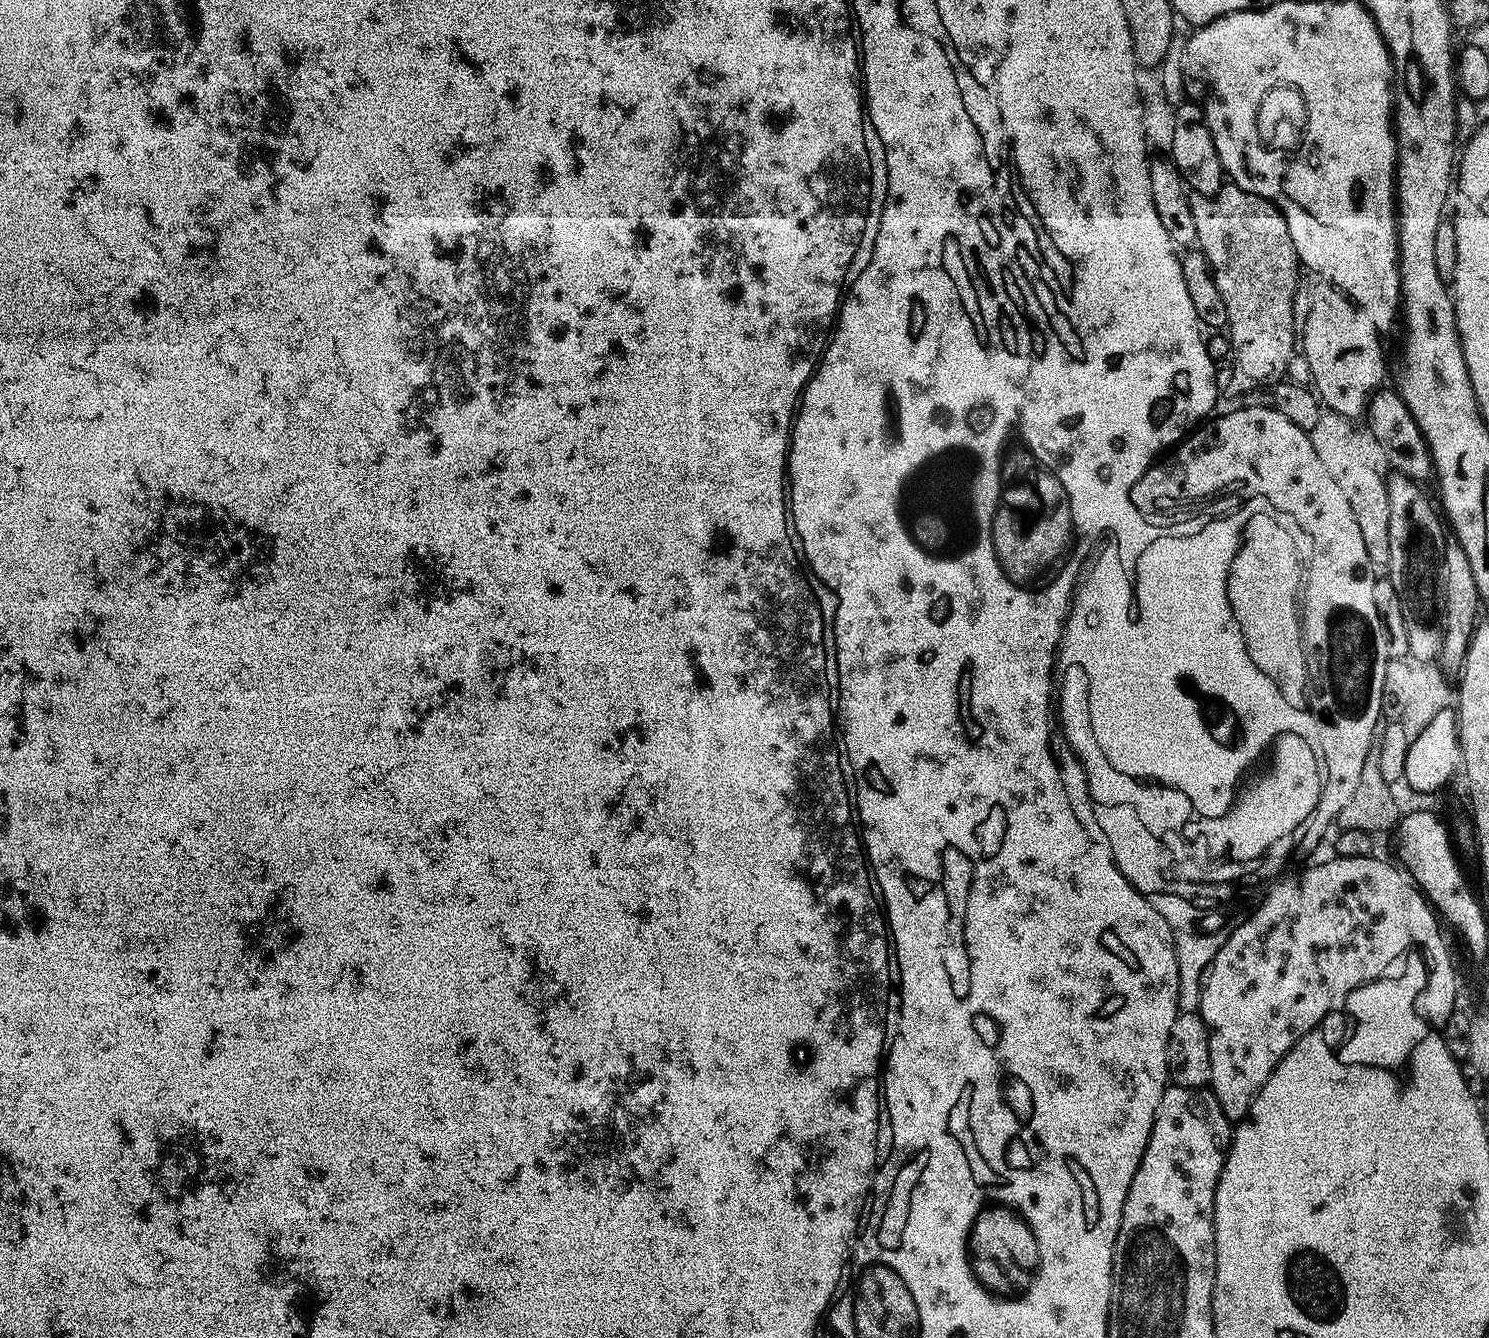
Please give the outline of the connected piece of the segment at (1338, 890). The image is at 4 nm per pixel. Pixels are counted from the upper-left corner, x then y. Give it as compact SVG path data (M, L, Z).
M1356 856L1353 860L1334 860L1330 864L1324 864L1309 871L1301 871L1299 876L1302 878L1302 882L1298 883L1302 884L1302 886L1286 886L1284 883L1276 884L1277 889L1272 898L1278 900L1278 904L1268 906L1268 910L1263 907L1253 911L1247 917L1249 920L1236 933L1231 933L1228 936L1226 946L1218 954L1218 958L1208 970L1204 990L1204 1003L1202 1005L1202 1015L1208 1021L1208 1033L1210 1034L1212 1084L1214 1085L1216 1098L1225 1110L1231 1109L1231 1104L1245 1103L1244 1105L1247 1105L1250 1097L1258 1088L1258 1080L1256 1084L1256 1080L1251 1074L1254 1072L1272 1073L1295 1045L1294 1038L1296 1034L1306 1032L1317 1025L1318 1022L1322 1022L1322 1018L1326 1018L1326 1014L1330 1010L1337 1009L1337 1005L1340 1004L1341 1000L1345 999L1351 988L1355 988L1356 984L1363 983L1363 980L1371 980L1372 977L1381 972L1385 960L1394 958L1399 953L1417 949L1423 953L1424 959L1429 964L1428 991L1423 993L1422 998L1416 1002L1417 1012L1422 1014L1422 1018L1429 1025L1438 1026L1437 1029L1440 1030L1444 1029L1447 1022L1458 1010L1458 1004L1456 1003L1460 1000L1460 980L1456 977L1455 966L1452 965L1452 952L1448 949L1448 944L1444 941L1443 934L1440 933L1440 928L1442 929L1441 921L1438 919L1432 905L1425 900L1423 892L1416 887L1412 877L1401 871L1395 863L1393 864L1387 864L1384 860L1371 860L1368 856Z

